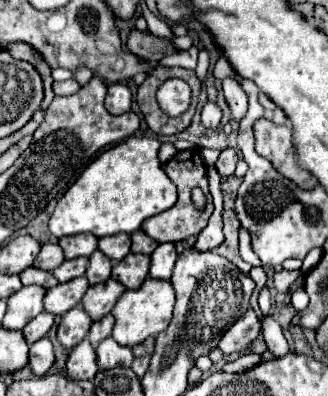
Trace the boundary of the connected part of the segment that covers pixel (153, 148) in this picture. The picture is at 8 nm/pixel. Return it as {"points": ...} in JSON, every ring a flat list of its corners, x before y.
{"points":[[130,136,102,152,58,200,56,210,50,216,50,232,56,238,82,232,92,232,98,238,118,232,132,234,146,218,174,206,176,186,158,160,160,146,162,142,158,138]]}

